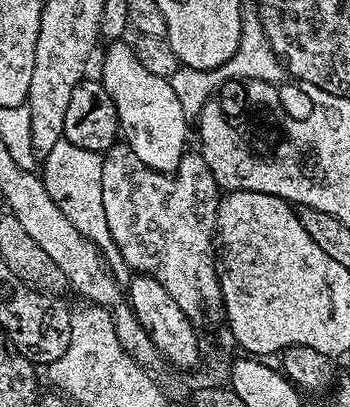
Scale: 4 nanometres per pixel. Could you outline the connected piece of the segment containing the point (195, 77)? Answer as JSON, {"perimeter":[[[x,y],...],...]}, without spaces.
{"perimeter":[[[246,16],[242,20],[242,31],[240,32],[240,44],[232,56],[223,66],[218,66],[215,70],[188,70],[179,68],[176,73],[169,78],[172,92],[176,94],[176,100],[180,100],[180,108],[184,108],[184,116],[188,120],[197,119],[198,113],[202,110],[202,105],[208,101],[215,93],[221,82],[226,82],[229,78],[242,78],[252,82],[273,82],[281,83],[284,78],[284,70],[280,65],[278,57],[274,55],[274,49],[268,44],[264,36],[264,28],[256,16]]]}

